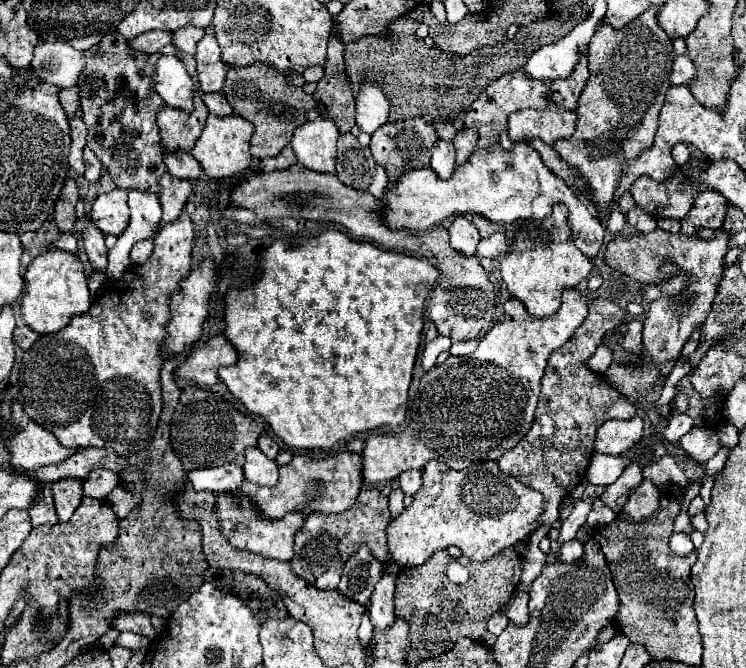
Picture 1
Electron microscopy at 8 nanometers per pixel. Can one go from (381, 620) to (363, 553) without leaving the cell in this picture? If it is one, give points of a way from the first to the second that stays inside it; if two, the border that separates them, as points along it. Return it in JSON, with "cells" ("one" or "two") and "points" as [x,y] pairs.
{"cells":"two","points":[[370,601],[370,596],[372,595],[372,592],[374,591],[376,584],[382,579],[383,575]]}

